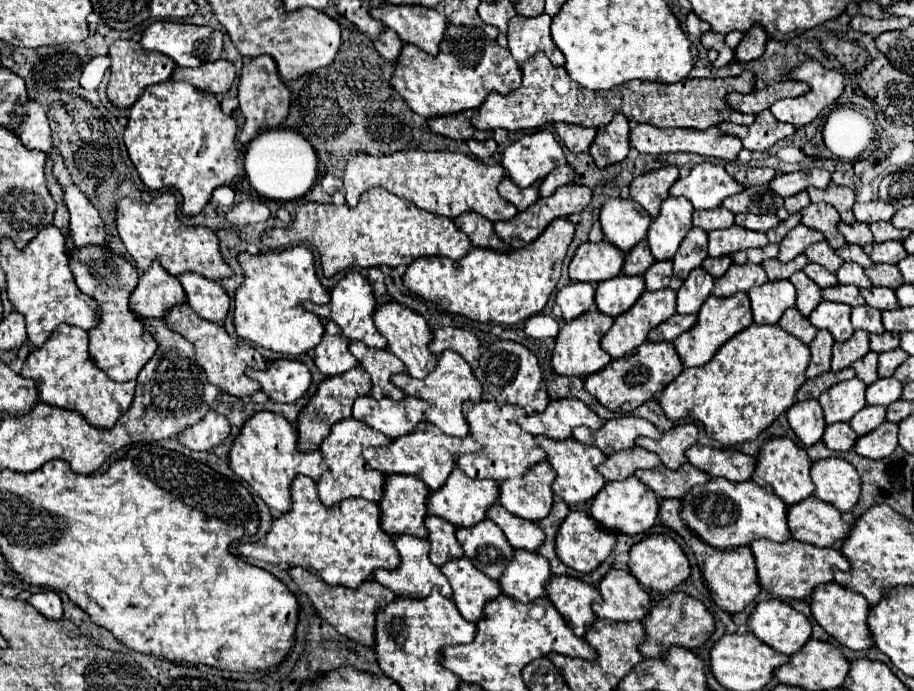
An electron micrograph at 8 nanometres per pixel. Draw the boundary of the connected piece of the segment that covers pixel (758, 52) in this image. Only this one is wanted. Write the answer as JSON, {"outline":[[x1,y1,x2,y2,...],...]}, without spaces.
{"outline":[[753,26,749,32,745,32,745,38,741,40,741,44,735,50,735,60,737,62,751,62,759,56,763,56,765,52,765,44,767,44,769,36,763,30,763,26]]}

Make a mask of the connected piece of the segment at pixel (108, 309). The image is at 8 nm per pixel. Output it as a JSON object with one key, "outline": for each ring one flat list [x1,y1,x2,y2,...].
{"outline":[[89,246,89,256,83,256,83,250,69,254,69,264,75,274,79,290,95,298,101,306,99,326,89,330,89,354,93,362,115,382,135,380,139,370,151,360,157,352,157,342,151,334,145,332,141,320,129,310,129,296,137,286,139,272,125,258,113,254,109,248]]}

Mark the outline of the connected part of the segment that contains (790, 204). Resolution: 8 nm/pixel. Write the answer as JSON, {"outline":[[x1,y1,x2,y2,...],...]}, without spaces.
{"outline":[[799,192,795,196,789,196,785,198,785,210,789,214,795,214,795,212,801,212,805,206,809,206,811,200,809,200,809,194,807,192]]}

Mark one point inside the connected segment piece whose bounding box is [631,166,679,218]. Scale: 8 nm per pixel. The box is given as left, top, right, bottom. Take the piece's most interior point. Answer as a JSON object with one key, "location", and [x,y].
{"location":[651,189]}

